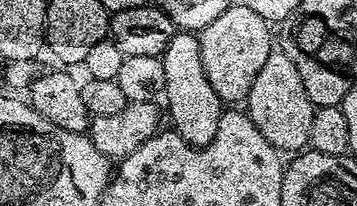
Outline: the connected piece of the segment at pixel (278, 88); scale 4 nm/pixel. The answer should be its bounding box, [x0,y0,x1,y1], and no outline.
[245,52,315,152]

